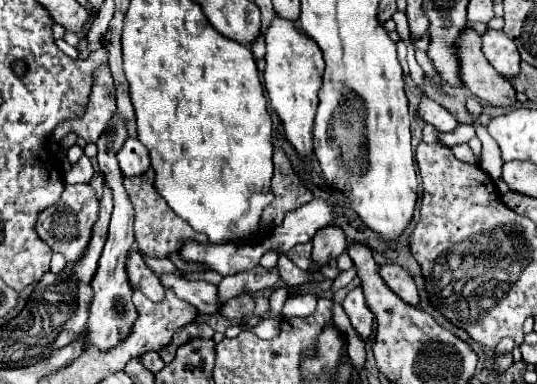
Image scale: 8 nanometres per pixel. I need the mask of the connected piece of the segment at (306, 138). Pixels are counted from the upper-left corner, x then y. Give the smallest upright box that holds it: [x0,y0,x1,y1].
[265,16,325,162]

